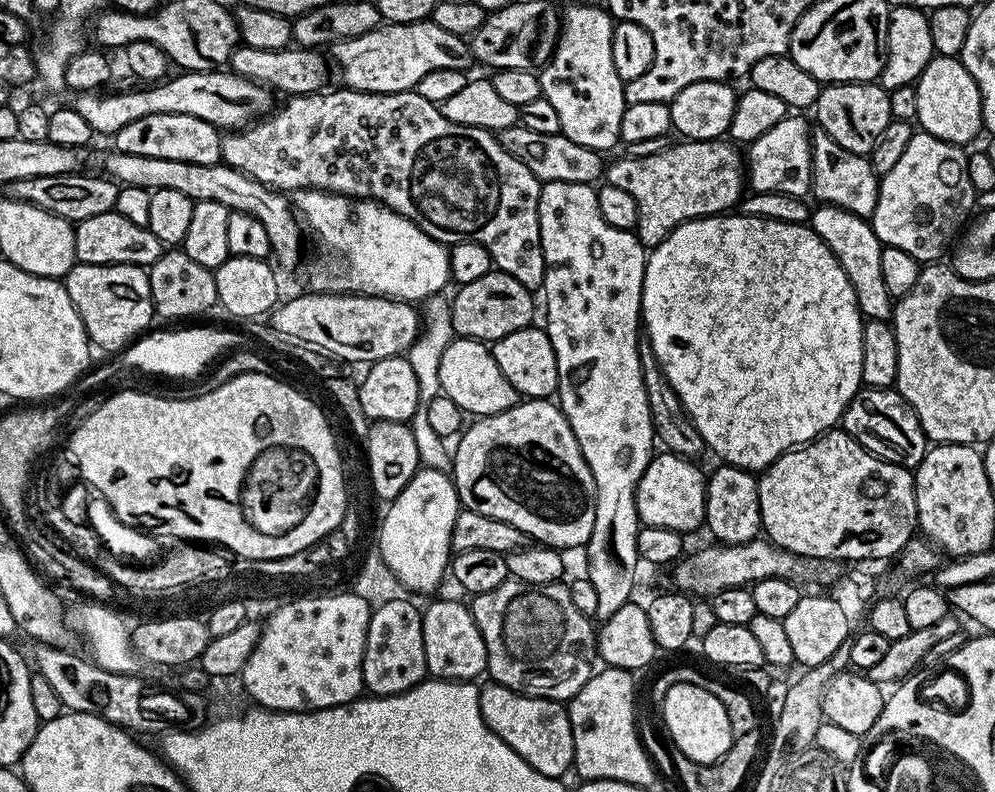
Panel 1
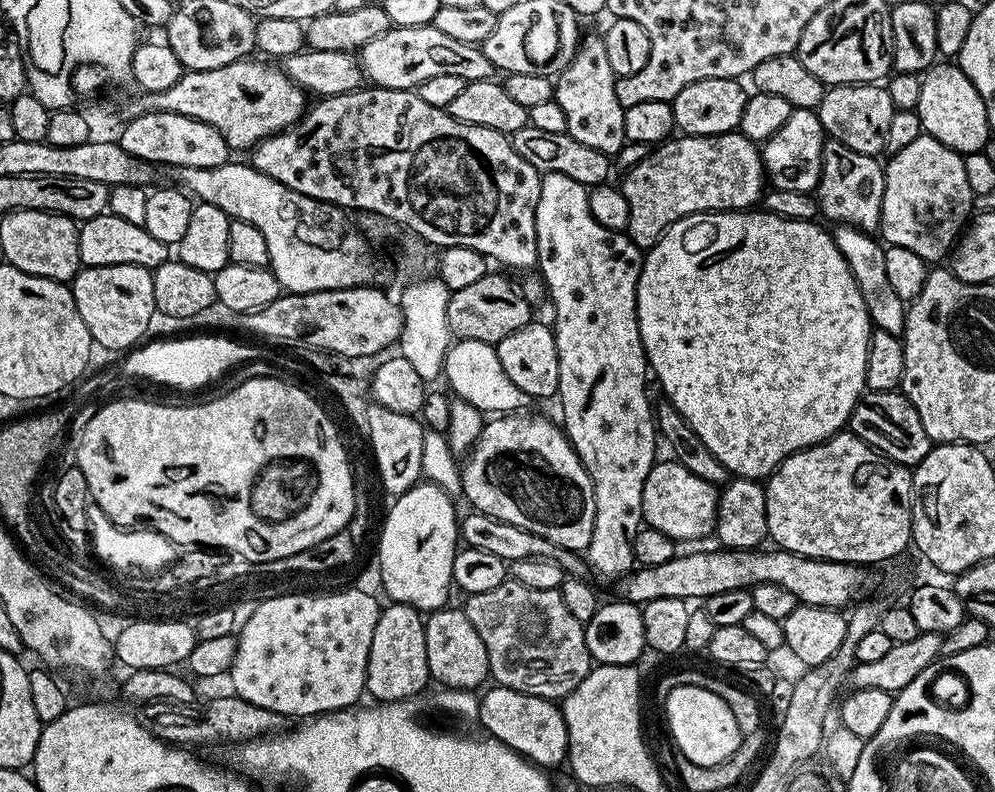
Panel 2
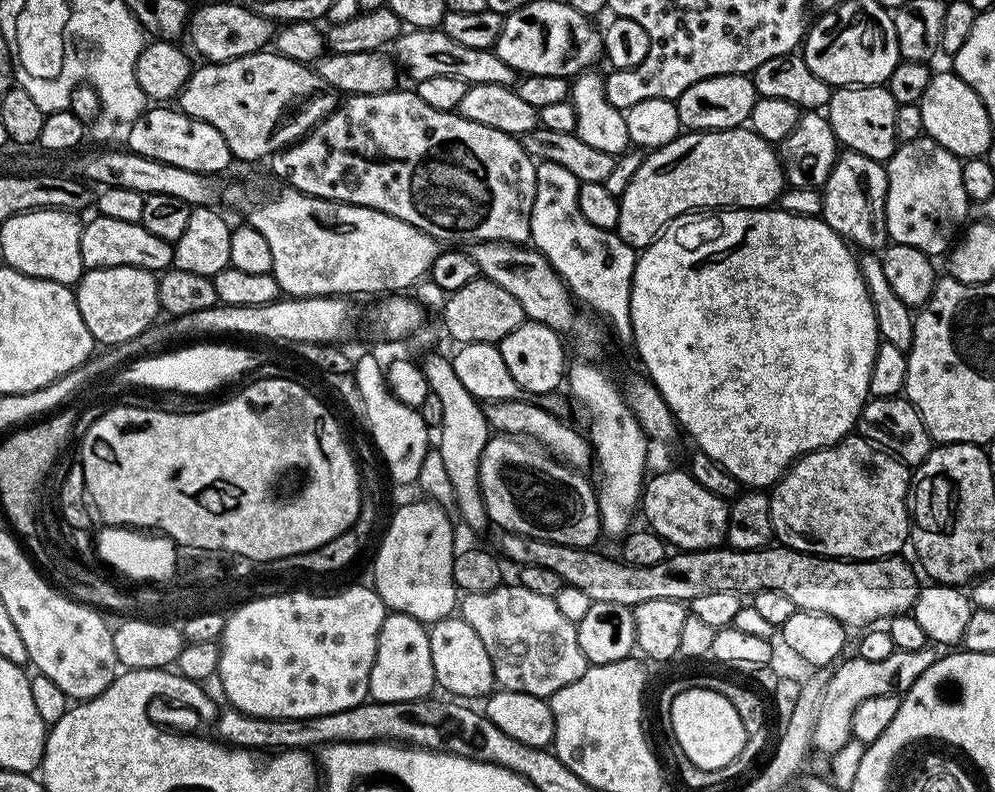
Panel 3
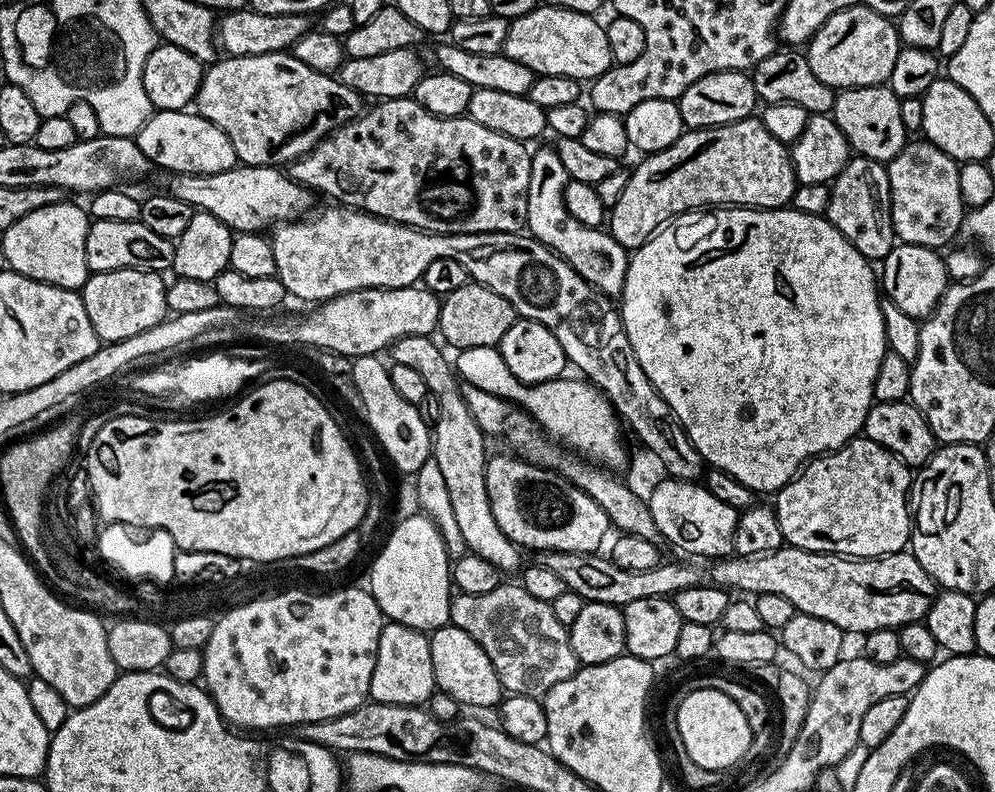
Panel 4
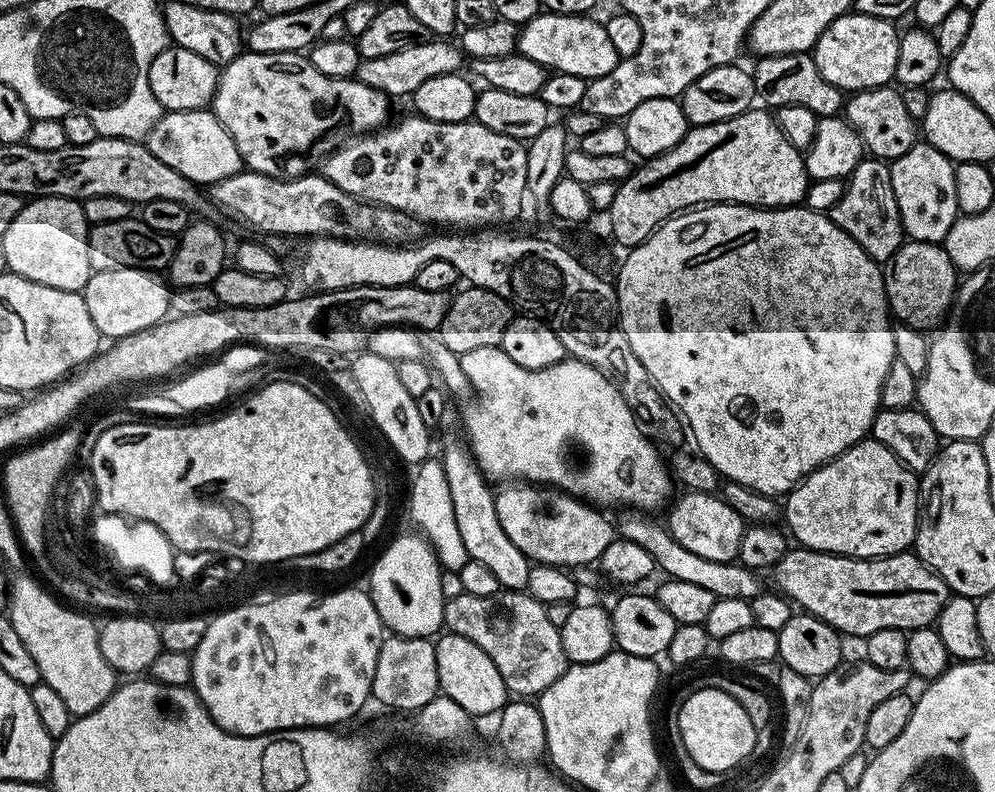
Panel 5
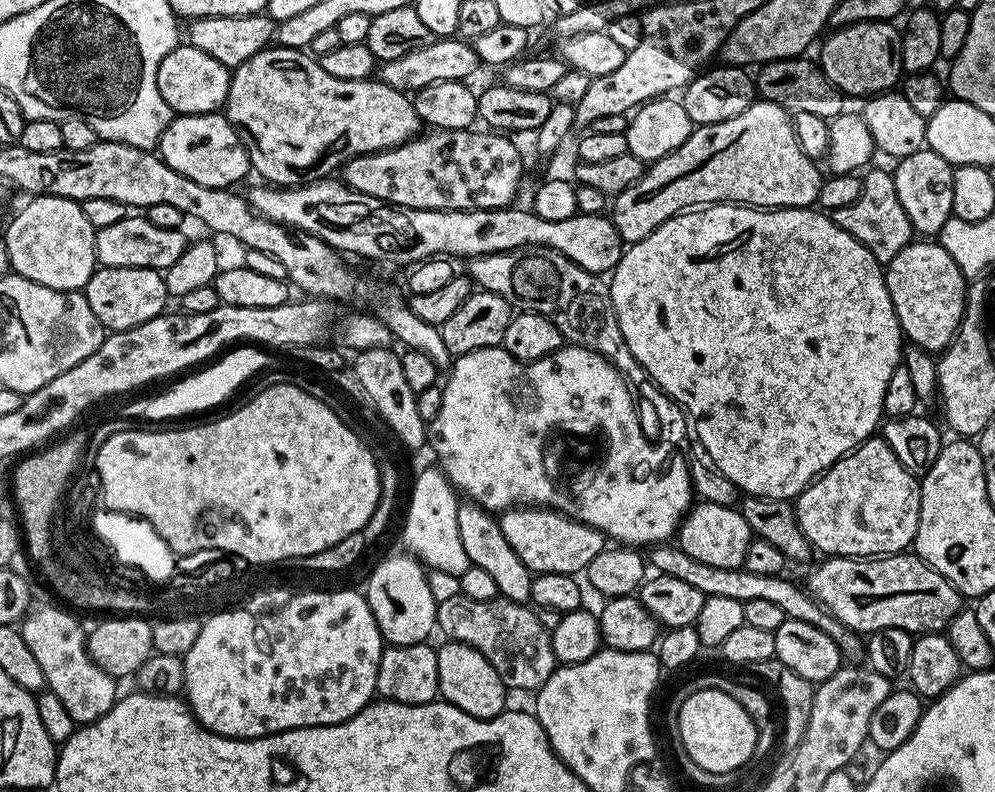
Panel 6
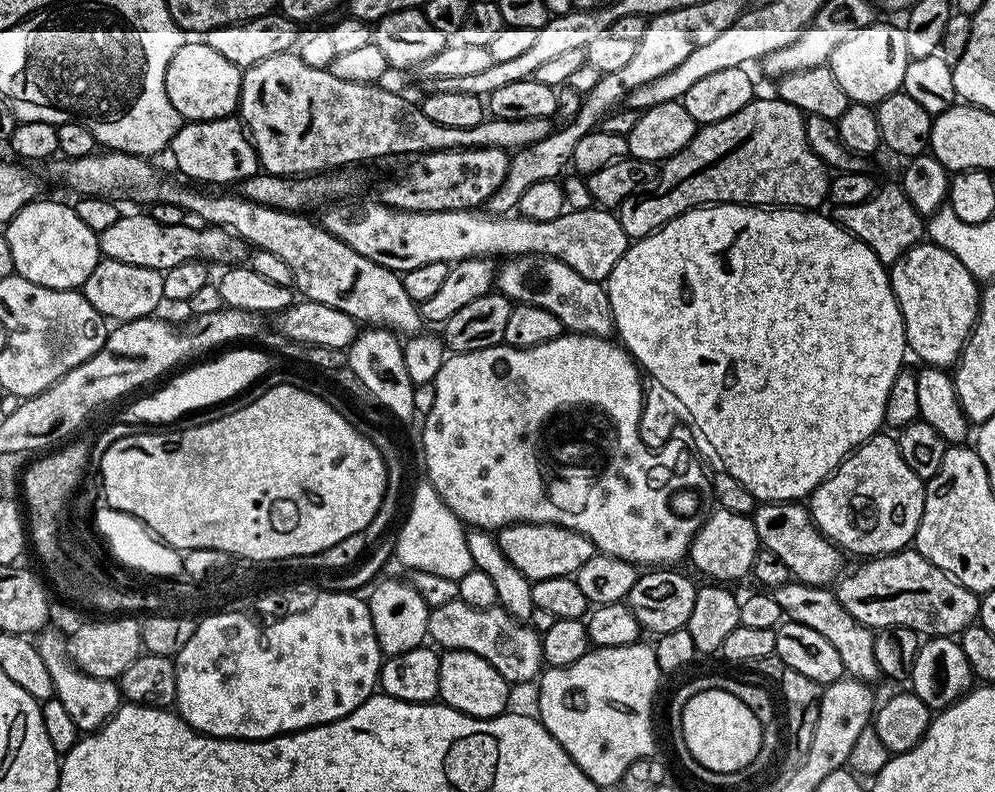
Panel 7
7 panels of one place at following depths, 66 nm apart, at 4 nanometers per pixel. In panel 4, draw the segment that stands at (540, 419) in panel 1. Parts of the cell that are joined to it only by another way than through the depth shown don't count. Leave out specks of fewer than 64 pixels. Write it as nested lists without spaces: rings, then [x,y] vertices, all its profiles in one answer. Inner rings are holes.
[[[493,455],[486,466],[486,494],[490,498],[490,510],[494,510],[494,522],[502,526],[502,534],[510,538],[521,549],[533,548],[536,554],[542,552],[591,552],[604,540],[604,535],[610,532],[610,525],[602,506],[590,498],[578,486],[574,486],[566,478],[549,468],[539,468],[537,464],[528,464],[517,456]]]

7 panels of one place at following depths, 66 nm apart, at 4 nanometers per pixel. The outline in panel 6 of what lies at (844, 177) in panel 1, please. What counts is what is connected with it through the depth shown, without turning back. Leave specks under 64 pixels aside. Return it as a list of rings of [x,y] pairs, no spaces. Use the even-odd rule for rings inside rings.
[[[872,166],[863,173],[860,182],[860,193],[850,206],[842,206],[842,210],[831,213],[833,222],[846,234],[850,234],[882,266],[889,264],[906,245],[913,243],[914,229],[910,218],[906,218],[906,210],[902,210],[902,202],[898,202],[898,190],[894,190],[894,178],[889,169],[876,168]]]

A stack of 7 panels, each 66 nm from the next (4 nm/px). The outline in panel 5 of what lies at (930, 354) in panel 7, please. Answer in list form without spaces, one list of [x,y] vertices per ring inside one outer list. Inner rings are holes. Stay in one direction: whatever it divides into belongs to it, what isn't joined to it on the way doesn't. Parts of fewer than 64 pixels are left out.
[[[908,240],[900,245],[895,256],[886,261],[882,271],[888,306],[891,315],[899,323],[921,330],[932,330],[947,317],[952,301],[956,299],[958,270],[950,262],[948,251],[943,246]]]

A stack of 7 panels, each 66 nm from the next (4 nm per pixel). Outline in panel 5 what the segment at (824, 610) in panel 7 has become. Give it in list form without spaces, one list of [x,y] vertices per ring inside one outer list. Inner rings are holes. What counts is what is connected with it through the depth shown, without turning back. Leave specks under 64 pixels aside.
[[[624,514],[620,524],[618,520],[618,536],[622,540],[638,542],[638,546],[642,546],[642,550],[646,550],[650,558],[654,558],[657,569],[661,573],[665,572],[663,574],[665,577],[691,582],[694,586],[703,586],[704,589],[710,590],[710,594],[714,594],[718,600],[738,598],[750,602],[762,591],[762,584],[756,577],[759,575],[753,569],[743,568],[738,562],[710,562],[710,558],[702,558],[698,554],[693,554],[668,533],[667,527],[661,521],[659,524],[658,521],[652,519],[656,518],[648,514]]]

